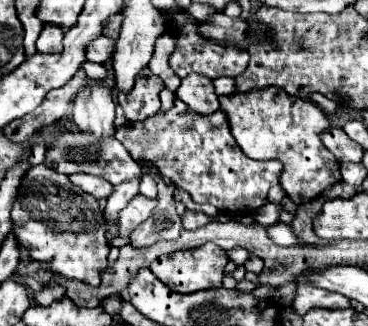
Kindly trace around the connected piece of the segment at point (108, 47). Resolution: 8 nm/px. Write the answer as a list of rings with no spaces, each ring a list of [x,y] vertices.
[[[102,35],[98,39],[94,39],[94,43],[88,45],[86,51],[86,59],[92,63],[104,63],[106,59],[110,59],[114,53],[114,41],[110,41],[110,37]]]

